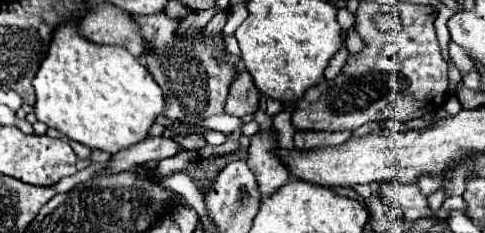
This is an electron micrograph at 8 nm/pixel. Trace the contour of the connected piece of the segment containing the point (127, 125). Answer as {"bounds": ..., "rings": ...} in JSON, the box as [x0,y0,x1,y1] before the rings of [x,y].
{"bounds":[34,24,164,156],"rings":[[[66,24],[62,30],[58,30],[58,34],[54,34],[48,56],[34,76],[34,90],[34,114],[40,122],[60,130],[70,140],[112,156],[146,140],[156,118],[164,114],[162,90],[156,86],[146,66],[142,66],[134,56],[130,56],[128,50],[122,50],[120,46],[94,46],[92,42],[86,42],[78,34],[76,24]]]}

